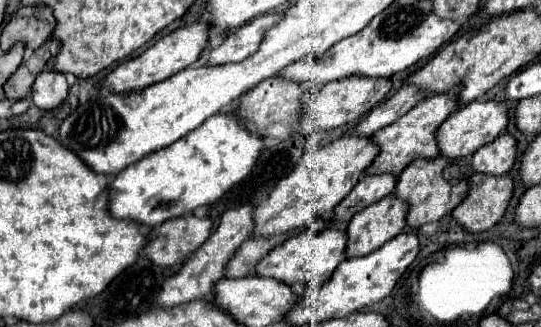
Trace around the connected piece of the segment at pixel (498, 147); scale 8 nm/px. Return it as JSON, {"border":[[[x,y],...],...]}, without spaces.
{"border":[[[509,134],[497,136],[497,140],[481,146],[471,156],[471,170],[489,174],[489,176],[501,176],[507,174],[515,160],[515,138]]]}

